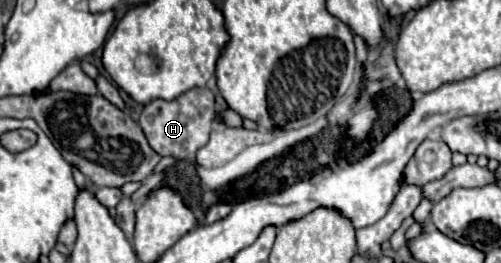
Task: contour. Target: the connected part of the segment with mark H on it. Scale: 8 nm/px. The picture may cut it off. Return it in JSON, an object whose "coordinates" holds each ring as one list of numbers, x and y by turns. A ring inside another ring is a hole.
{"coordinates":[[192,88,176,100,152,100,150,104,146,104,140,114,140,126,156,154,160,154,162,158,170,156,176,160,186,160,192,158,196,150,200,150,208,142,212,130,210,126,216,114,214,106,214,94,208,88]]}

